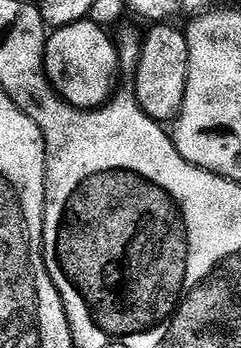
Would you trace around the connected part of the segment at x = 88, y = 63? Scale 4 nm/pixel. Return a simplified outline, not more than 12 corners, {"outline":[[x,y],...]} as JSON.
{"outline":[[89,18],[44,41],[44,72],[65,104],[109,99],[117,45]]}

